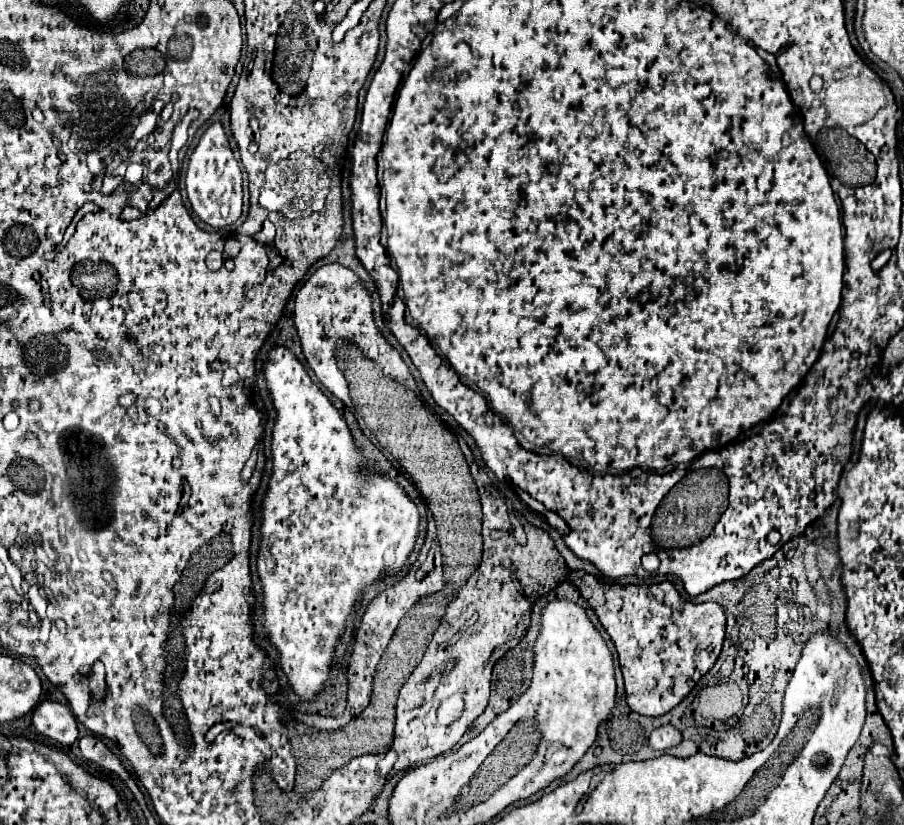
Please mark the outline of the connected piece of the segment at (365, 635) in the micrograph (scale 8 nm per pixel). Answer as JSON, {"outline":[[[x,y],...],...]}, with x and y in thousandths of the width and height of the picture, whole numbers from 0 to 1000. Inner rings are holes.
{"outline":[[[482,655],[480,662],[467,662],[467,669],[460,679],[460,684],[456,686],[454,696],[440,705],[436,713],[423,718],[416,727],[409,730],[403,749],[400,749],[400,756],[398,756],[398,764],[394,768],[394,783],[392,783],[392,790],[389,790],[389,798],[387,798],[387,810],[385,810],[385,827],[387,827],[387,834],[389,836],[387,841],[387,851],[385,851],[385,863],[392,868],[392,865],[400,865],[403,858],[409,853],[409,844],[412,844],[412,824],[414,824],[414,815],[416,815],[416,807],[425,793],[425,785],[431,781],[434,771],[436,771],[436,764],[440,761],[440,754],[445,752],[445,747],[471,720],[478,720],[478,718],[489,718],[491,713],[491,688],[489,686],[489,672],[487,672],[487,657]],[[482,686],[487,686],[489,696],[482,693]]]}

